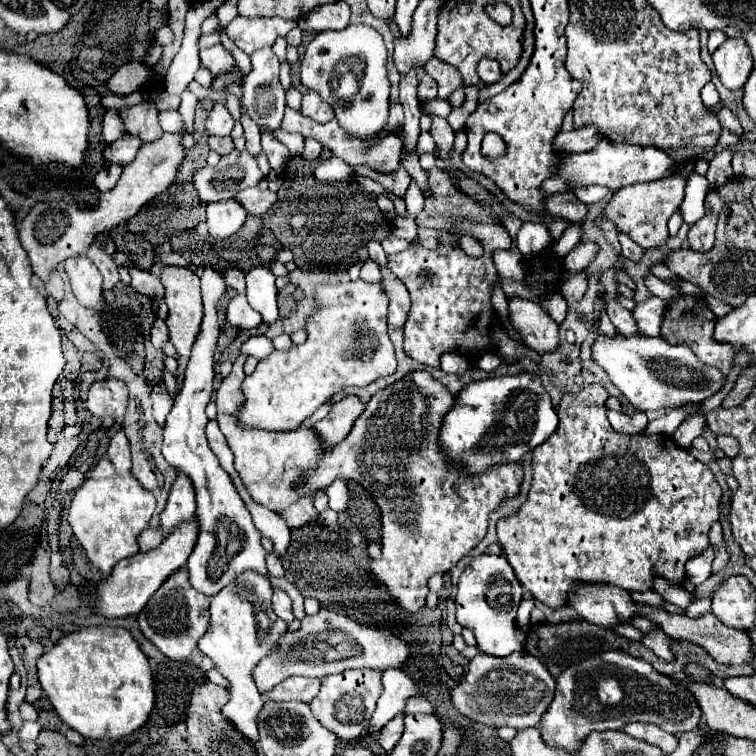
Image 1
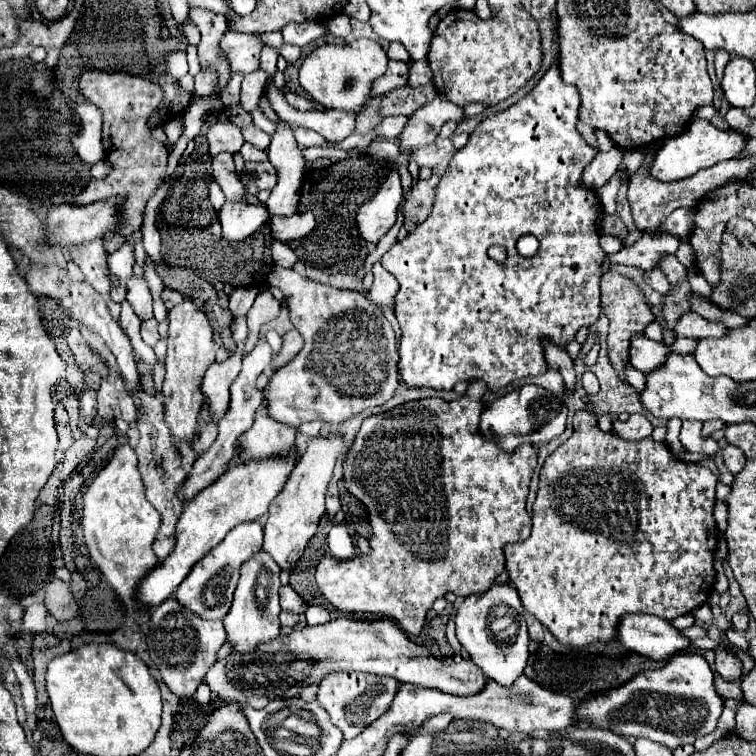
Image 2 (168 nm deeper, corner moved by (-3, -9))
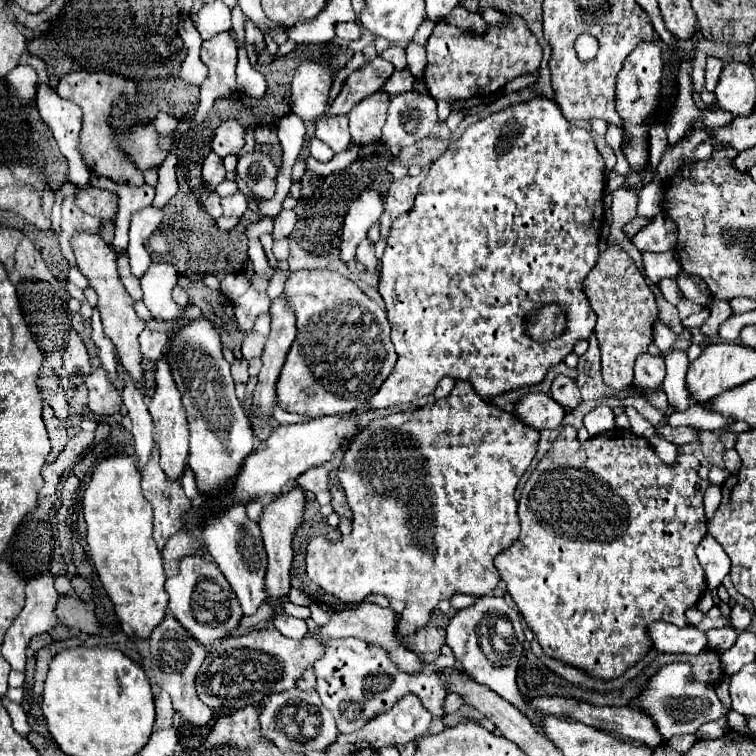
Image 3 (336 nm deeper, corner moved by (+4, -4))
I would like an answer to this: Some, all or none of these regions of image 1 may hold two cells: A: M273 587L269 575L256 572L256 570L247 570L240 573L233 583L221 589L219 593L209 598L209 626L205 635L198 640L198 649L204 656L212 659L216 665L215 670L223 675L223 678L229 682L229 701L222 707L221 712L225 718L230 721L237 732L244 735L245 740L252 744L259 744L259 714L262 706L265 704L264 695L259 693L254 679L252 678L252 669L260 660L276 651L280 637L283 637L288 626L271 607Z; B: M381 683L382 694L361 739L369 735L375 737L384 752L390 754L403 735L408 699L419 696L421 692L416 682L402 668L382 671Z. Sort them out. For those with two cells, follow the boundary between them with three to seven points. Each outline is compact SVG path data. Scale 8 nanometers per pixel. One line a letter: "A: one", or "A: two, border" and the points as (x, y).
A: one
B: two, border (403, 714), (394, 716), (375, 737)

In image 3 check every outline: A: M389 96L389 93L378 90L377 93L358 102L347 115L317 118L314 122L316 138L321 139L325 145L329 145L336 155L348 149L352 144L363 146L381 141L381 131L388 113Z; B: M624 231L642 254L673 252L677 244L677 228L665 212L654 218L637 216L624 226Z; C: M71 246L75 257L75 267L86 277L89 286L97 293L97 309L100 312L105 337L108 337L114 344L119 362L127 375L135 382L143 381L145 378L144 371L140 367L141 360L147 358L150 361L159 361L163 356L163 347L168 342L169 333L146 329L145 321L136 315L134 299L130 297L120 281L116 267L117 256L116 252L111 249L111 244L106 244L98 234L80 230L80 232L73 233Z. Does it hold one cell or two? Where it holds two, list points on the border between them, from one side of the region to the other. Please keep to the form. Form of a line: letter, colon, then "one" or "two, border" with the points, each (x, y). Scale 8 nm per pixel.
A: two, border (347, 115), (348, 131), (353, 143)
B: two, border (653, 218), (646, 226), (643, 226), (630, 237)
C: two, border (144, 327), (138, 336), (138, 346), (143, 357)

